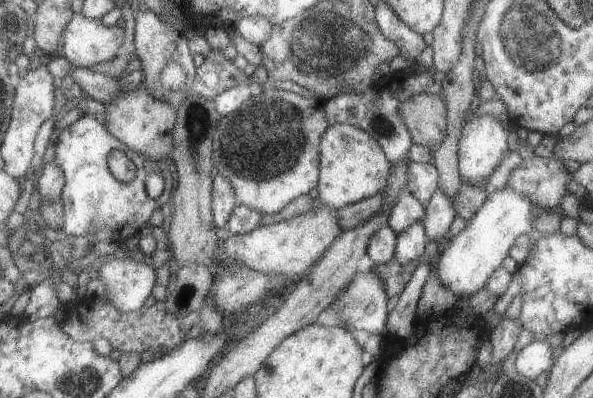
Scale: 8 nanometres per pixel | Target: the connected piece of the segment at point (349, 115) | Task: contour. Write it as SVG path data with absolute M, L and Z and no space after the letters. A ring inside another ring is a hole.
M413 63L411 67L397 71L397 73L387 73L385 77L379 77L373 87L365 89L363 93L339 93L333 99L327 101L327 115L329 115L329 123L341 123L341 125L353 125L359 127L363 131L367 131L385 151L385 157L391 163L397 163L399 159L403 159L409 151L409 147L413 145L409 131L399 115L399 109L405 101L409 101L413 95L419 93L431 93L431 95L439 95L441 91L441 81L435 81L431 77L429 71L419 71L419 65Z

